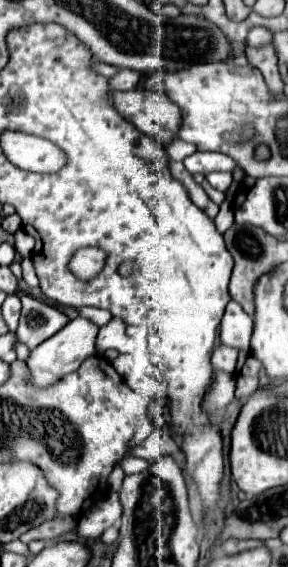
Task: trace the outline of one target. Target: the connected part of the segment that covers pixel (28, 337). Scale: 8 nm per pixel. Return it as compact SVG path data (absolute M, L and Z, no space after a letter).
M22 294L22 316L20 316L20 326L18 326L18 340L26 344L30 350L34 350L38 344L54 336L60 328L66 326L68 316L62 314L60 310L28 296Z

